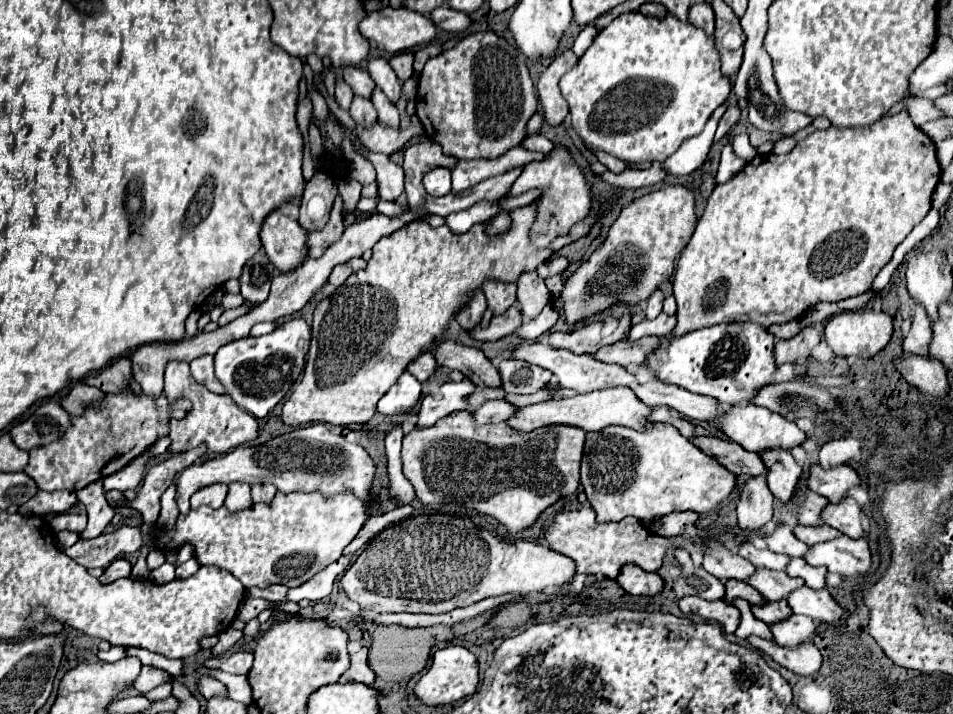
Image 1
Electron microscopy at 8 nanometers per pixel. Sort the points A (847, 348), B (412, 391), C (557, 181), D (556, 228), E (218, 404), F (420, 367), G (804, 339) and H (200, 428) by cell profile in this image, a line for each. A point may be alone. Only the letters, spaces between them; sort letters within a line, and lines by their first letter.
A
B
C D
E H
F
G

